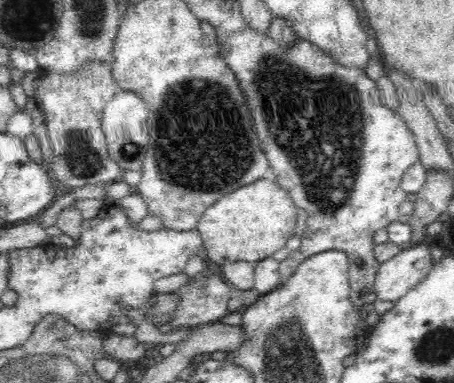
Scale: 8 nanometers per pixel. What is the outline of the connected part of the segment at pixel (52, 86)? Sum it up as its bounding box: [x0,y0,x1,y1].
[36,61,124,189]

